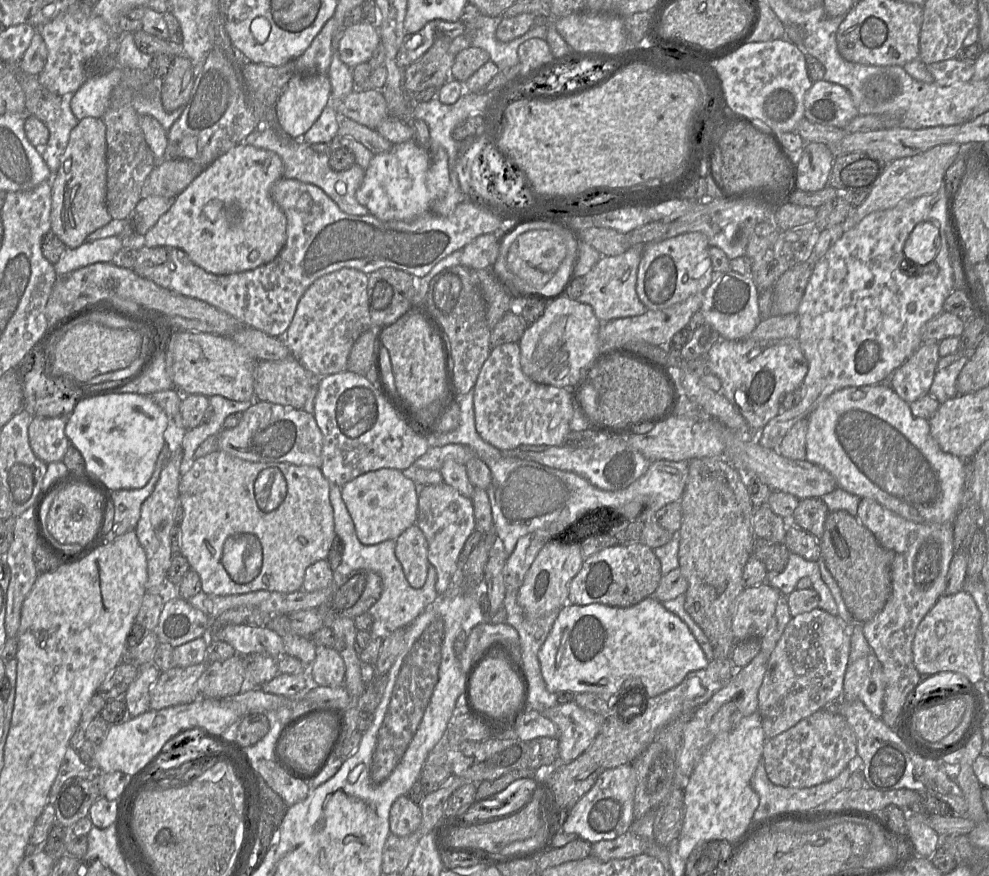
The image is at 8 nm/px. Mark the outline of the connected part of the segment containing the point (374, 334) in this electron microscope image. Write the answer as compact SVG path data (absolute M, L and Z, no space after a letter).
M372 326L358 337L349 353L347 371L366 375L371 367L375 369L380 330Z

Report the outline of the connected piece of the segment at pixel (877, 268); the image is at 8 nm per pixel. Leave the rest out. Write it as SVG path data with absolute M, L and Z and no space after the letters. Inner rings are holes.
M945 185L933 194L903 202L893 208L870 213L849 227L813 268L797 309L799 346L808 362L804 395L795 407L782 410L758 433L758 443L769 449L778 448L790 428L814 411L833 392L846 388L888 383L892 373L922 344L922 326L943 311L947 297L954 290L953 268L949 257L948 229L951 203L956 189L947 192ZM924 221L935 224L941 237L936 257L926 265L907 261L904 245L914 227Z

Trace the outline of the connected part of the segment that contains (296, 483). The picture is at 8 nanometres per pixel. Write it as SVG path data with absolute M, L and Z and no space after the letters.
M221 449L195 459L191 468L181 476L179 483L179 500L183 508L180 554L198 574L201 591L208 595L228 596L256 591L292 593L301 590L306 569L319 560L327 559L336 538L333 508L329 498L330 487L331 483L319 467L277 462L251 462L232 456Z

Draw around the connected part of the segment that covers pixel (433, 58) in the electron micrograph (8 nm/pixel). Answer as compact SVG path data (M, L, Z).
M437 36L425 54L405 69L405 88L408 93L418 93L429 87L441 88L451 79L455 58L449 52L452 40L448 36Z

